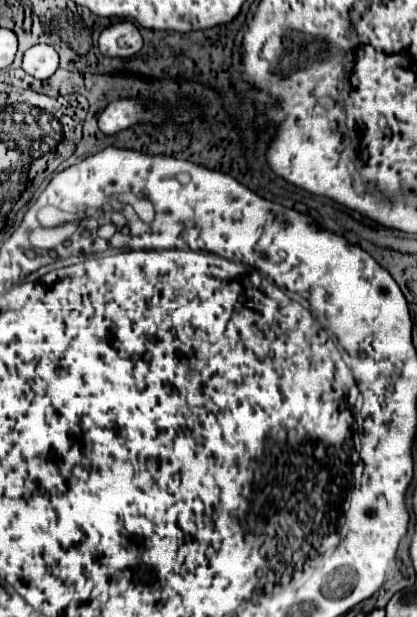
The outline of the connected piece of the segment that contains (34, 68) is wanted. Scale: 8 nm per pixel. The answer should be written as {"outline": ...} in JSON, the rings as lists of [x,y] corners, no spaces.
{"outline":[[[33,45],[25,51],[21,69],[35,79],[49,79],[59,67],[59,55],[51,45]]]}

